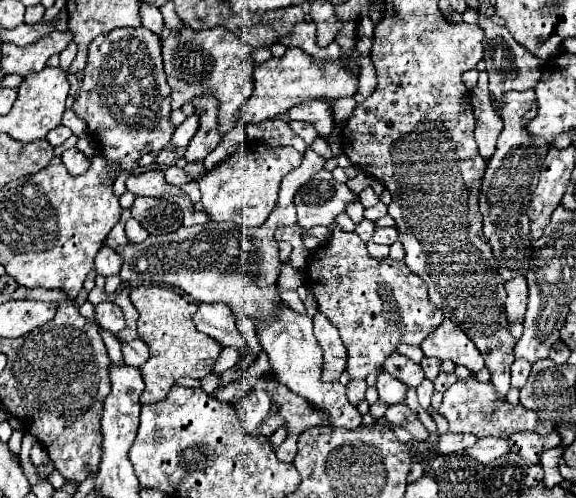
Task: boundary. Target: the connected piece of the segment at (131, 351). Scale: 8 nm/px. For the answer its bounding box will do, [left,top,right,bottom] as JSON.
[122,339,148,367]

